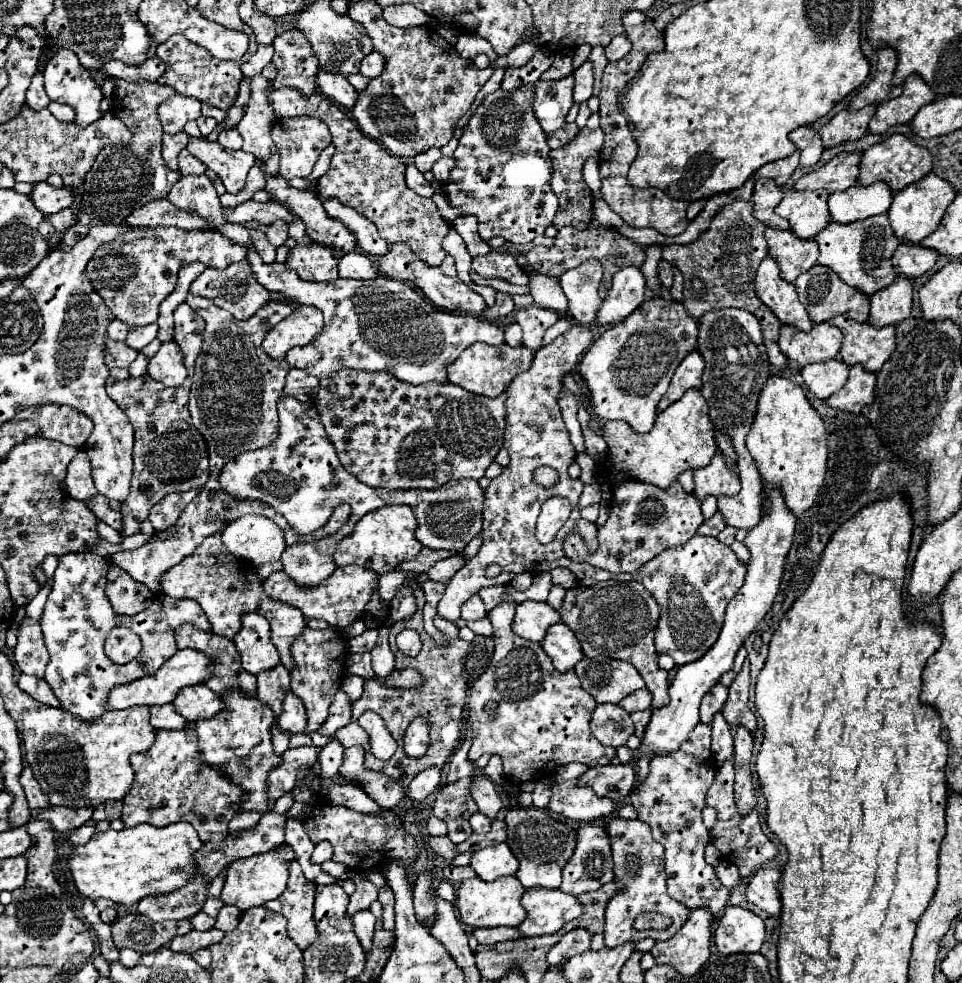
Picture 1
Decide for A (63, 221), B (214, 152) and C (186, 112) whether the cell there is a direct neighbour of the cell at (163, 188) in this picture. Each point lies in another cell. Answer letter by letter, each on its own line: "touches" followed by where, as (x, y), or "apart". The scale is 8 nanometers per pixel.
A: touches (69, 226)
B: apart
C: touches (157, 112)

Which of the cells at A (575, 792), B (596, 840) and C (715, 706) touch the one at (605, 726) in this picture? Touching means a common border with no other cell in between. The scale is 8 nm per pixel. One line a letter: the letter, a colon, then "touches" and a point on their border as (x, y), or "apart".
A: apart
B: apart
C: apart

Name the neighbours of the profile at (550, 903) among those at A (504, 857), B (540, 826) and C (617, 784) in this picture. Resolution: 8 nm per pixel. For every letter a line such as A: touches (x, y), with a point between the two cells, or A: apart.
A: apart
B: touches (542, 887)
C: apart

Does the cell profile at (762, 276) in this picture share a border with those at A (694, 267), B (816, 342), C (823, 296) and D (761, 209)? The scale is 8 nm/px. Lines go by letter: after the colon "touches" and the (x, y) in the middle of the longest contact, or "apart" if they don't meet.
A: touches (757, 293)
B: touches (798, 328)
C: touches (802, 303)
D: apart

